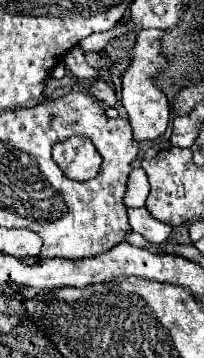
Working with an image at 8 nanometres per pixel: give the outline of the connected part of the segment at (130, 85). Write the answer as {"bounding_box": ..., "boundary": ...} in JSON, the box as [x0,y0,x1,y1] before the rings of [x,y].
{"bounding_box":[122,29,170,142],"boundary":[[[160,29],[141,30],[136,36],[135,48],[132,48],[132,62],[126,68],[126,74],[122,78],[122,106],[128,112],[128,122],[132,126],[132,134],[136,142],[144,140],[156,140],[160,138],[170,120],[170,108],[166,94],[154,84],[156,72],[160,72],[166,66],[166,58],[160,54],[162,50],[162,32]]]}

